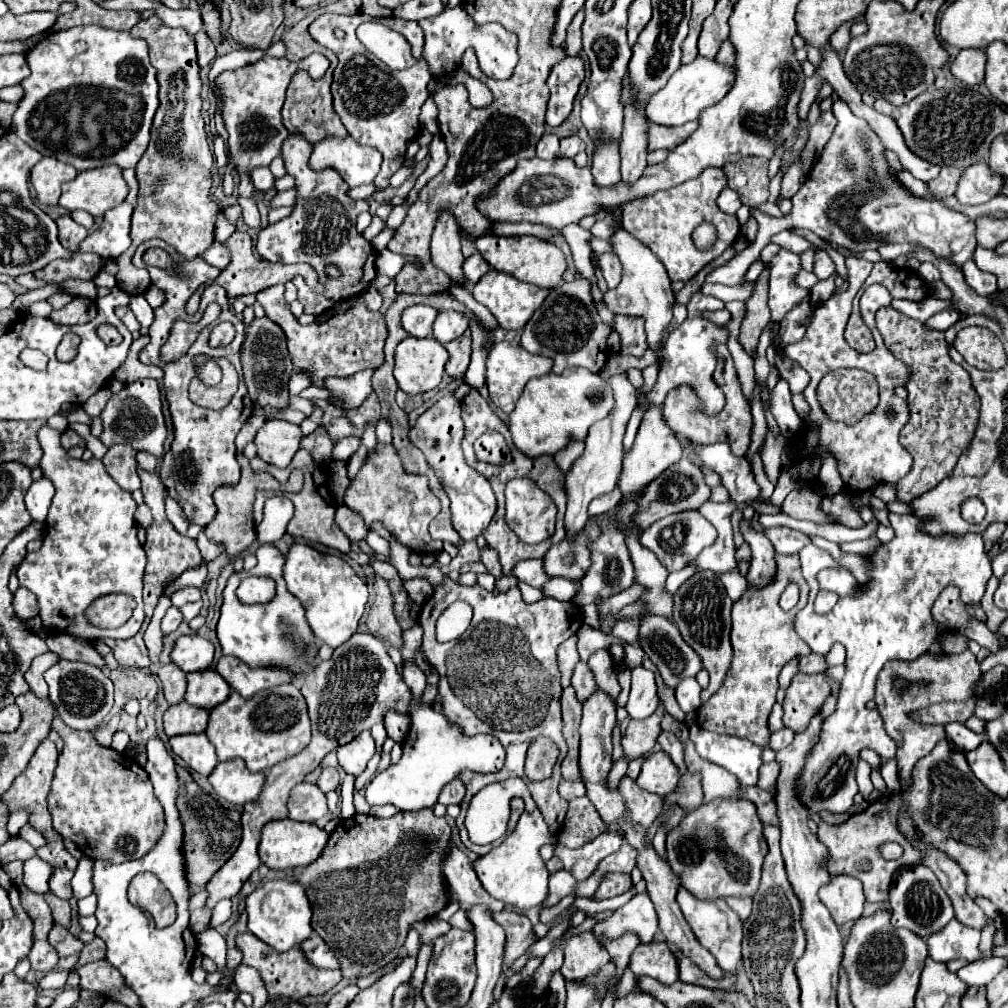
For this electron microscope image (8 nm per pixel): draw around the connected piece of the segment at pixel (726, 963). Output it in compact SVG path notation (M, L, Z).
M680 887L678 889L678 905L690 925L690 929L694 931L696 939L716 957L718 961L718 967L724 971L724 973L734 973L738 963L742 961L742 921L738 919L738 915L734 915L728 907L726 907L726 901L724 899L716 899L716 901L700 901L696 899L688 889Z

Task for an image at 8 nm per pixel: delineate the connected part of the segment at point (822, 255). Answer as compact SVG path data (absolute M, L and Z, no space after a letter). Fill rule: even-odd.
M826 251L815 253L813 272L820 280L826 280L835 272L835 265Z

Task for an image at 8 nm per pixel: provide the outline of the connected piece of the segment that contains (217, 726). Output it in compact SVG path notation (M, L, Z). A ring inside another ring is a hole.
M278 685L256 693L252 699L240 697L236 691L210 711L206 737L216 747L218 761L240 757L250 771L262 771L300 753L310 743L310 719L304 695L298 685Z

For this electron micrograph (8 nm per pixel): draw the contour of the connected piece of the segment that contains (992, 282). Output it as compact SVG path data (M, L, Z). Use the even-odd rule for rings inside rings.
M974 261L964 263L962 271L964 271L964 277L966 277L966 283L968 283L980 297L990 297L994 291L998 291L998 287L996 287L996 277L990 275L990 273L980 271Z

